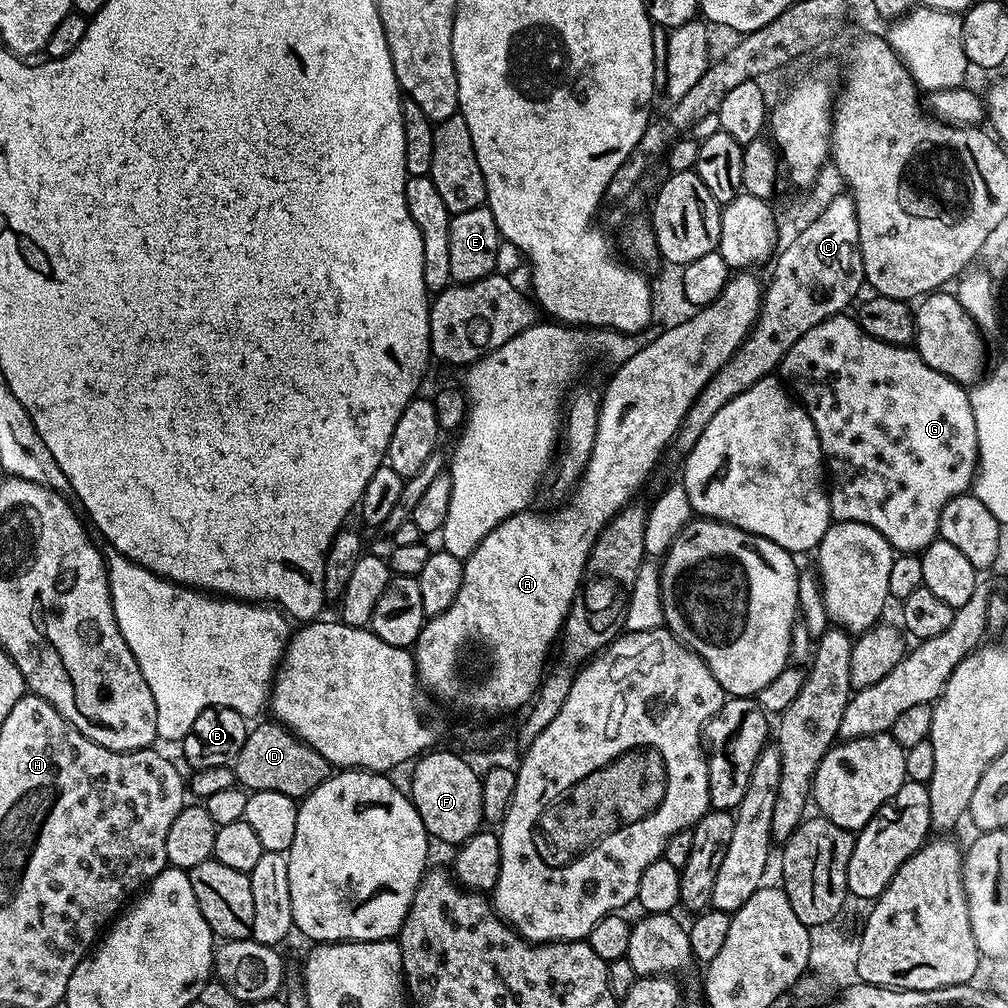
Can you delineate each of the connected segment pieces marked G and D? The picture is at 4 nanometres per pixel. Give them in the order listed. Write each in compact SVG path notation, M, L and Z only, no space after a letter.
M848 314L829 316L820 321L812 329L807 330L789 348L778 367L783 383L798 397L799 403L804 405L808 417L814 422L816 433L820 439L820 449L824 452L824 464L830 477L830 503L833 517L837 521L865 523L882 534L890 546L900 554L920 554L937 539L940 531L940 511L956 496L963 496L973 487L973 480L977 472L977 456L979 454L976 438L974 414L971 412L969 389L956 383L948 376L944 376L936 369L932 369L921 359L915 364L908 361L909 349L904 346L878 342L878 338L870 338L859 326L855 319Z
M279 722L260 724L251 729L242 742L242 750L238 750L230 767L236 775L239 787L249 793L262 790L278 790L278 794L286 794L293 798L303 798L311 794L315 788L322 786L329 776L333 775L333 765L328 763L318 750L314 750L304 740L300 740L293 732Z

